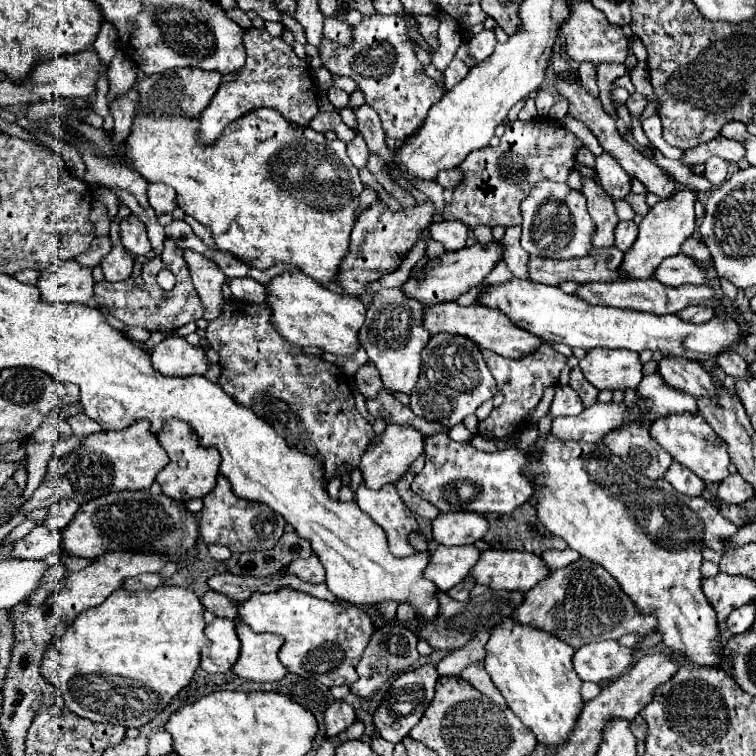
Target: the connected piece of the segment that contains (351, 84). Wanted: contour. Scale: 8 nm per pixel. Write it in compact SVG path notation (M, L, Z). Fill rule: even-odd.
M333 74L332 76L334 86L346 91L348 94L351 94L357 89L357 84L356 82L354 82L354 80L352 80L352 78L345 76L339 76L337 78L335 74Z

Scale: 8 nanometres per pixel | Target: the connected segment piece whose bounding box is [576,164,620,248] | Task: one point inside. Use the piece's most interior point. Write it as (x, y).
(601, 208)

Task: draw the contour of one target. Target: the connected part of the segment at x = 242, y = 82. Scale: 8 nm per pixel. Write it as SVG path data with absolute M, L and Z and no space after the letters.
M248 28L244 34L244 46L248 54L244 68L222 76L214 100L198 116L198 140L204 146L212 146L228 124L258 108L272 108L280 112L286 120L298 124L308 124L318 114L318 86L312 80L310 66L304 58L296 56L294 50L284 44L282 38L270 36L264 28Z

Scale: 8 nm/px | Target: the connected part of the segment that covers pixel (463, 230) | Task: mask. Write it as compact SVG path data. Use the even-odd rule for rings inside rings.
M442 220L438 224L432 224L430 232L432 232L432 238L440 240L448 252L454 252L466 246L468 226L464 226L464 222L460 220Z

